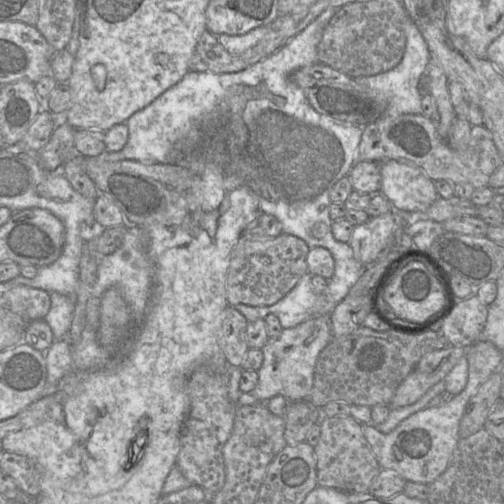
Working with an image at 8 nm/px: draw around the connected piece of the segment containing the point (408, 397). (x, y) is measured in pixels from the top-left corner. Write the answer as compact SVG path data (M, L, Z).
M450 345L426 353L399 385L389 406L400 408L418 401L433 385L445 379L460 358L466 356L466 349Z

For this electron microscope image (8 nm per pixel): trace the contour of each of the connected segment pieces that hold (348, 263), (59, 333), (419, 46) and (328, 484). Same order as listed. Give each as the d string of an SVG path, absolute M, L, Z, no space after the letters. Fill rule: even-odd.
M341 7L326 8L315 20L294 35L284 48L281 47L274 54L242 71L233 73L188 71L178 83L125 122L129 136L123 149L117 152L104 151L99 155L108 162L136 160L143 164L183 164L184 157L204 157L224 173L239 178L249 186L259 198L259 210L279 220L282 224L282 233L302 239L310 249L324 247L330 251L335 268L323 293L314 292L311 282L313 275L306 273L290 292L273 305L234 306L248 322L264 320L269 314L274 314L278 317L282 328L288 329L319 316L329 316L348 295L349 290L364 271L364 265L356 260L350 244L334 238L333 221L329 215L329 207L332 203L330 191L338 180L349 174L358 161L363 127L317 112L292 77L293 72L299 68L319 62L318 45L326 26L339 8ZM215 117L228 119L227 134L222 131L211 131L203 126Z
M50 292L50 300L50 310L43 319L51 327L55 340L59 340L69 332L76 302L73 297L58 292Z
M407 17L405 23L406 47L400 63L393 69L369 76L352 77L366 91L378 91L384 97L386 110L384 115L398 116L400 114L422 114L422 97L418 90L420 77L426 71L430 60L427 43L415 22Z
M352 416L322 417L321 434L314 454L318 486L349 493L369 493L373 480L382 470L362 431L362 424Z

